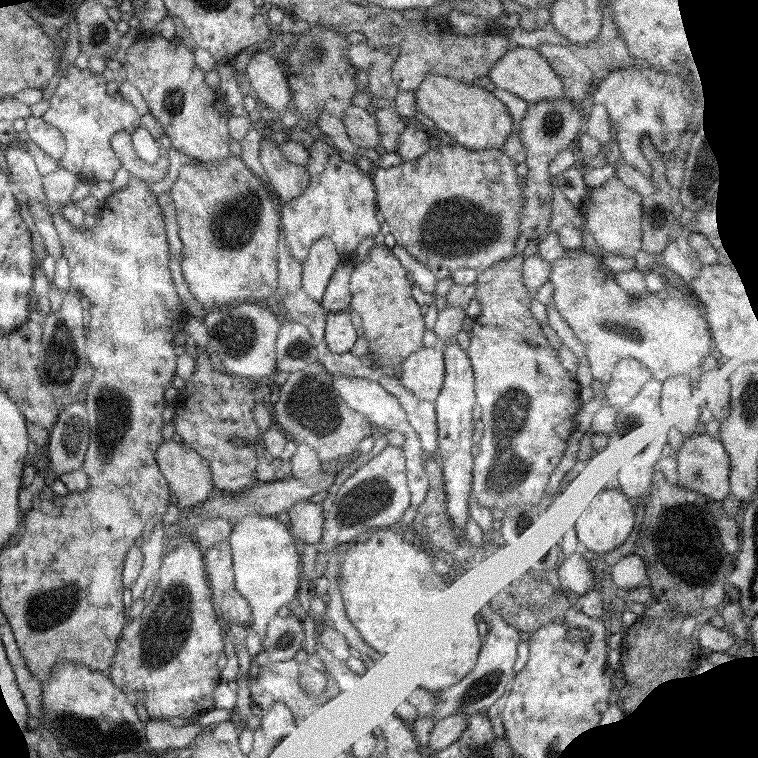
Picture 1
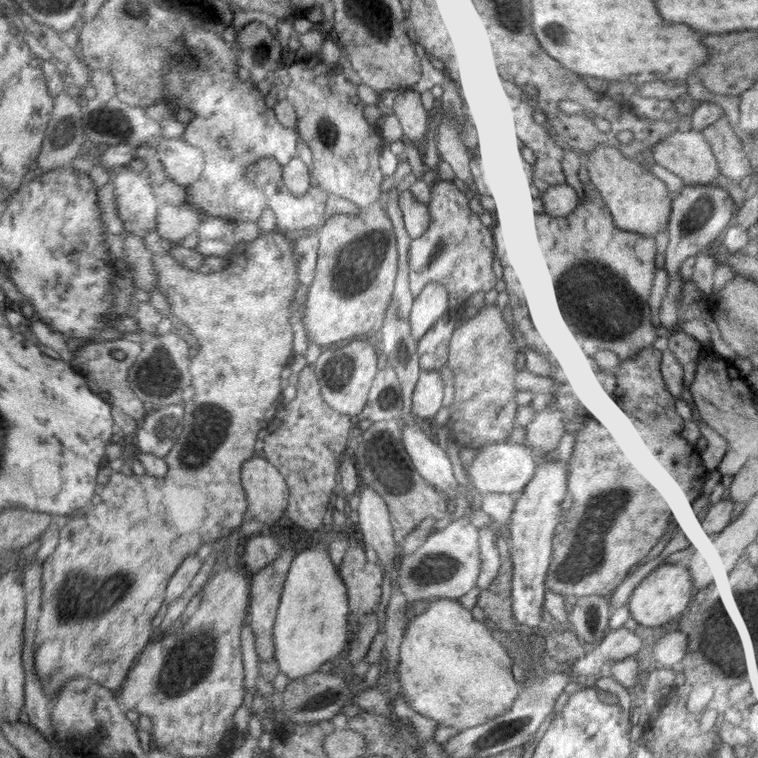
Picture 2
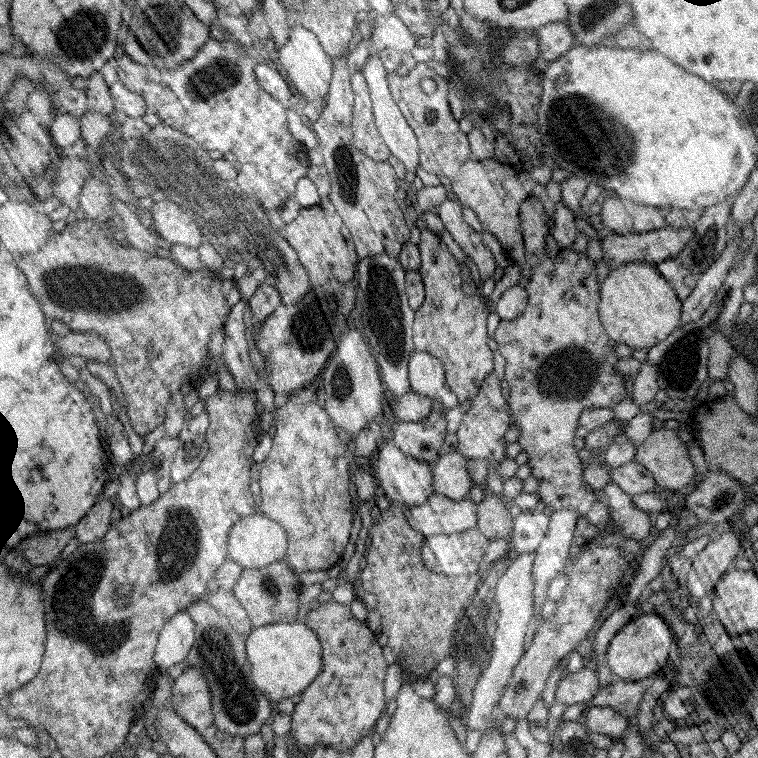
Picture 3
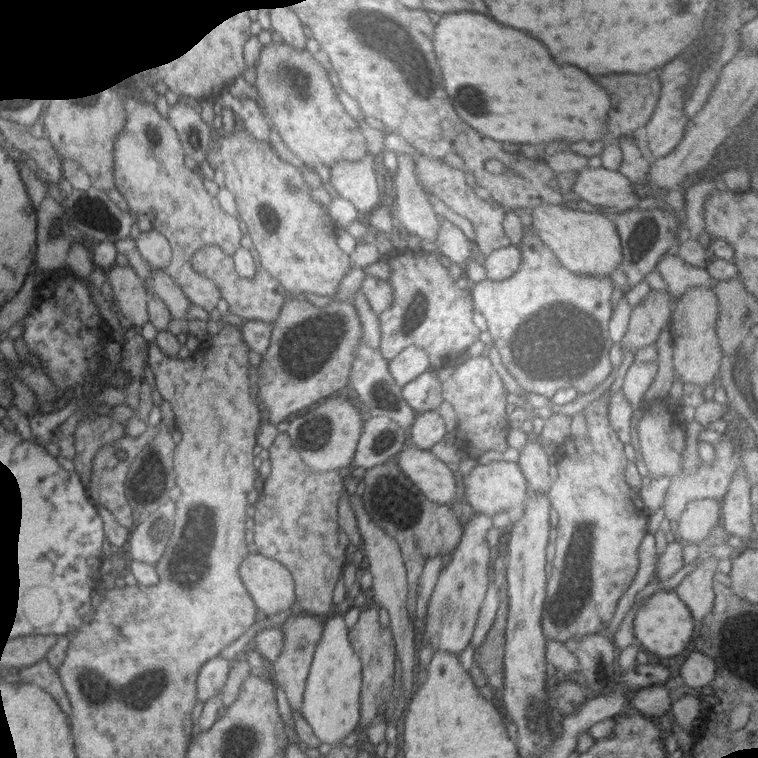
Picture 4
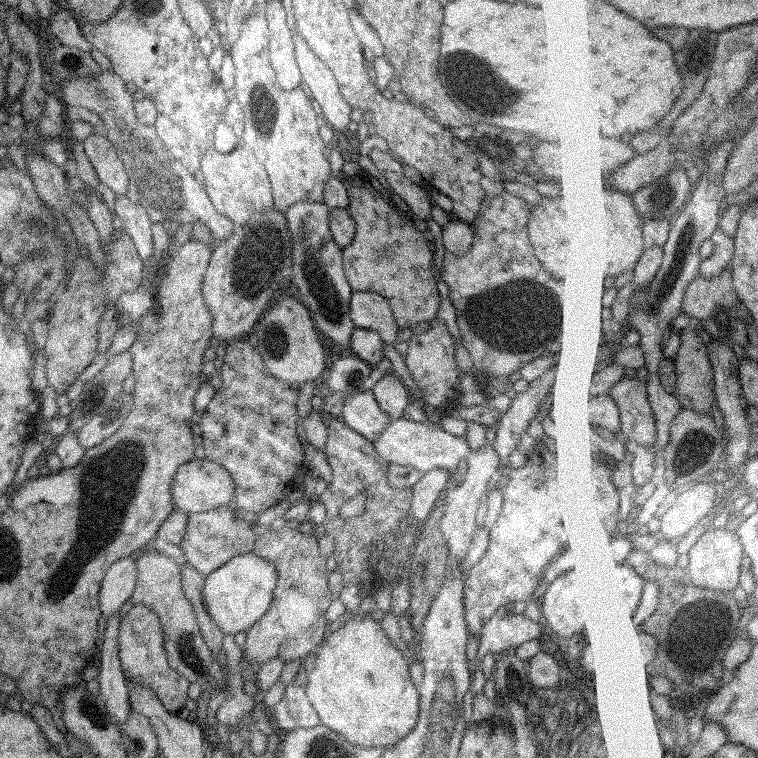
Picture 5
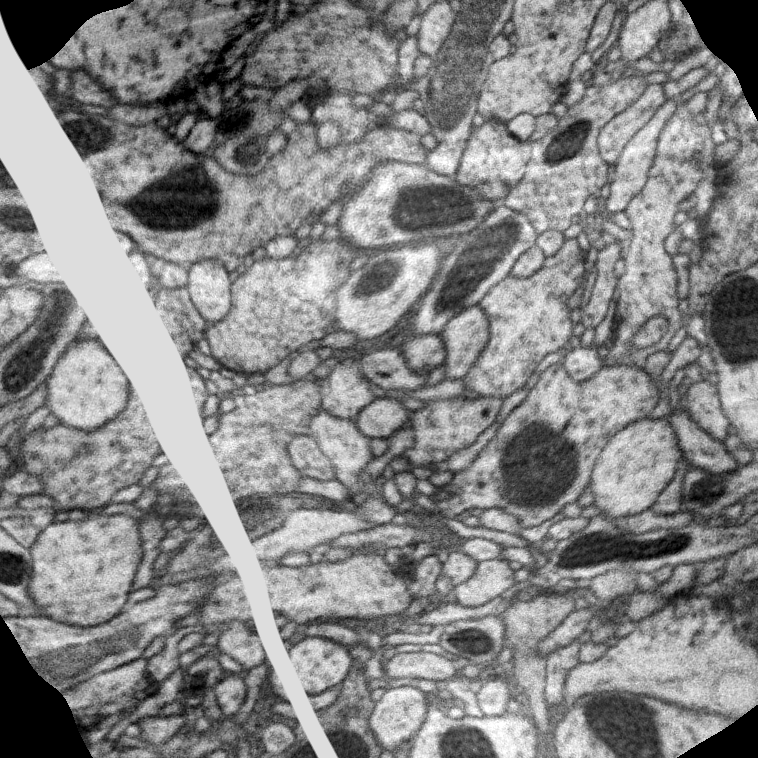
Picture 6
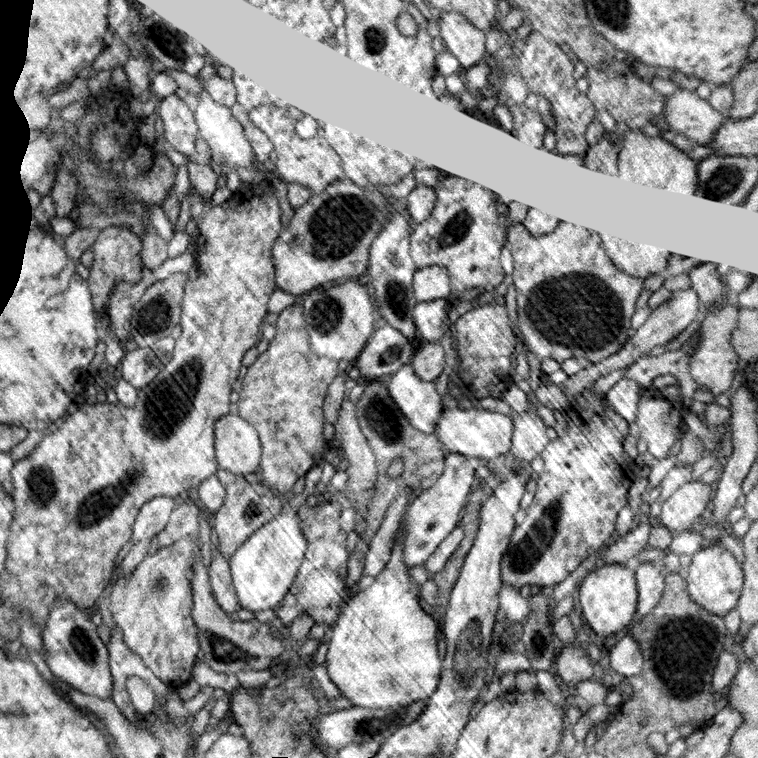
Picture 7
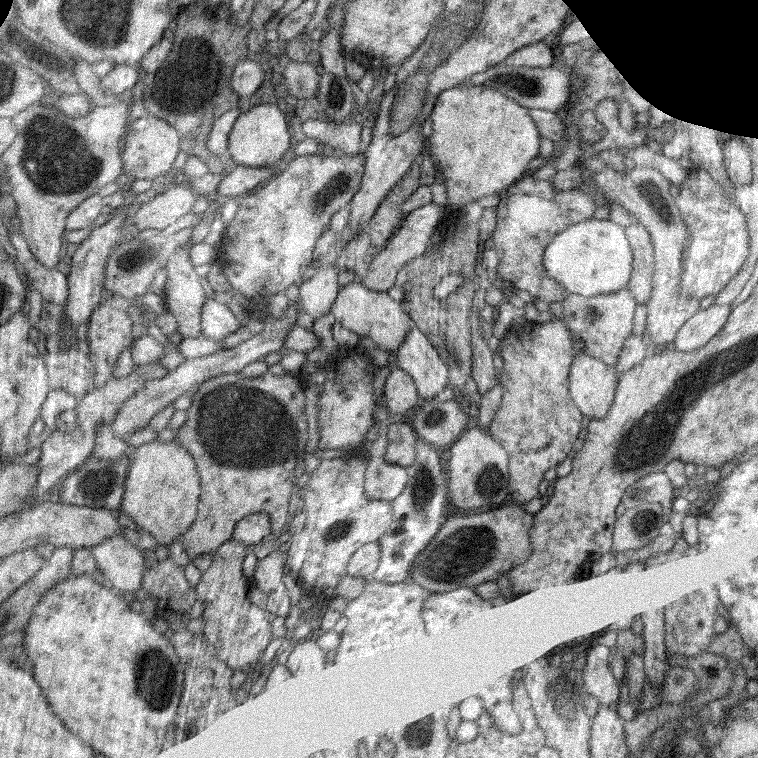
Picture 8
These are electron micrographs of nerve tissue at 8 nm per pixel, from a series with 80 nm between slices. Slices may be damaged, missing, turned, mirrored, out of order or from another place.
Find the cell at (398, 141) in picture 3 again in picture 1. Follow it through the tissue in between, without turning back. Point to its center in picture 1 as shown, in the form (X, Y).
(267, 80)

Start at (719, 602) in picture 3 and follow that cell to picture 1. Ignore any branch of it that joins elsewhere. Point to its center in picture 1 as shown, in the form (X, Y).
(703, 465)

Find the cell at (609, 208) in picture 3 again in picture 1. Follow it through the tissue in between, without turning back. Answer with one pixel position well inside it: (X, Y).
(524, 71)

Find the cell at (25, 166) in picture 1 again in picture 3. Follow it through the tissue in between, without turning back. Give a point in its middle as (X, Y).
(173, 223)

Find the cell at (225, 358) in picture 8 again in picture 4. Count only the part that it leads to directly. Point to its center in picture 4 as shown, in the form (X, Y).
(654, 314)

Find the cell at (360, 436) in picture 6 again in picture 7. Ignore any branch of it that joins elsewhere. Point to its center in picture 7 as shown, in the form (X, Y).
(484, 434)

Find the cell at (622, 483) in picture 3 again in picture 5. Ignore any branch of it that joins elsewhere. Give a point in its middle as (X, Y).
(604, 412)

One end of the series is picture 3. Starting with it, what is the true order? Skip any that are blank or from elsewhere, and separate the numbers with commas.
3, 6, 5, 8, 7, 4, 2, 1

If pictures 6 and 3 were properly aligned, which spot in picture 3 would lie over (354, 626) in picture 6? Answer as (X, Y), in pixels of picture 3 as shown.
(631, 595)

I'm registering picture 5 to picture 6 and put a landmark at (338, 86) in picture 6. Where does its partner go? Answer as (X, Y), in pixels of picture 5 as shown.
(127, 304)

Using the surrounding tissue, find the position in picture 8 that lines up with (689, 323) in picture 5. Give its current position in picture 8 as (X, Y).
(101, 360)

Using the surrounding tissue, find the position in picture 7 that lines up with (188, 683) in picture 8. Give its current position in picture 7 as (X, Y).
(581, 12)

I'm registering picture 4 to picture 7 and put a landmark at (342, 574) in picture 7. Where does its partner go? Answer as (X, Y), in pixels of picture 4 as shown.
(397, 683)

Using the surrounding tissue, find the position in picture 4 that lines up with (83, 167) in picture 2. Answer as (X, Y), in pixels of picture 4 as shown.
(84, 261)

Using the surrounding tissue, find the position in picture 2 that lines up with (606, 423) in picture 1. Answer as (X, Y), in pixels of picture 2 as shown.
(720, 514)

